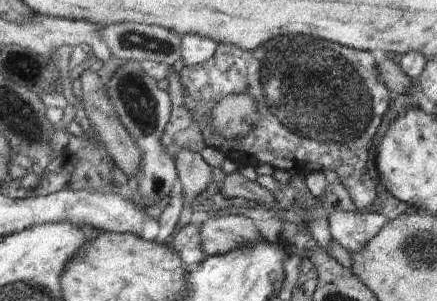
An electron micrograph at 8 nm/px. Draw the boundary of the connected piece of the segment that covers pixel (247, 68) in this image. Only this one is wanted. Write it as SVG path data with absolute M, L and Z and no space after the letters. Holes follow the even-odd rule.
M300 34L278 36L273 40L265 42L264 45L257 47L255 50L248 51L232 44L218 44L215 54L205 62L194 64L191 66L184 66L179 72L180 83L182 85L184 97L183 105L187 107L187 110L191 113L191 119L197 123L197 128L203 135L204 143L206 147L213 147L222 153L226 158L230 158L235 161L240 167L256 167L258 163L268 163L274 169L286 169L286 171L292 171L296 174L304 176L307 173L312 172L324 172L326 170L337 171L340 183L346 188L349 193L353 204L360 210L364 211L368 209L372 202L376 199L376 191L374 191L374 181L370 179L370 175L366 173L366 161L368 161L368 150L372 143L372 137L376 135L376 131L382 123L382 117L384 113L388 111L388 108L392 105L392 93L384 85L381 80L380 74L377 73L377 63L374 57L369 51L359 50L356 48L349 48L328 40L320 38L303 36ZM250 94L258 106L259 124L241 140L224 139L215 135L212 128L209 126L209 113L213 105L216 105L223 97L229 95L244 95Z

